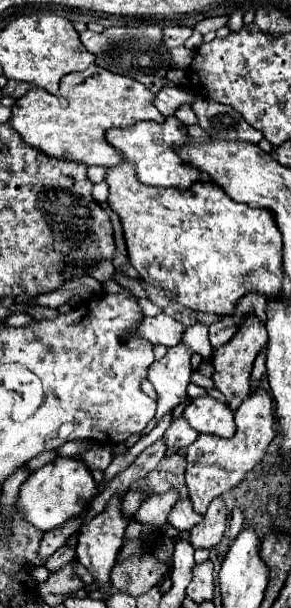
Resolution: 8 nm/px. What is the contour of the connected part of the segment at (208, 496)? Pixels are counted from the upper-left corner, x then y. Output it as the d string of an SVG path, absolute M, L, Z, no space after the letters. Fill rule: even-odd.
M264 389L254 391L234 413L234 421L238 427L238 433L232 439L220 439L214 435L200 435L186 453L188 467L186 467L186 487L188 497L192 501L192 507L198 515L206 513L206 507L214 497L224 495L226 491L234 489L248 471L252 471L262 457L266 455L266 449L270 441L274 439L274 415L272 415L272 399Z

